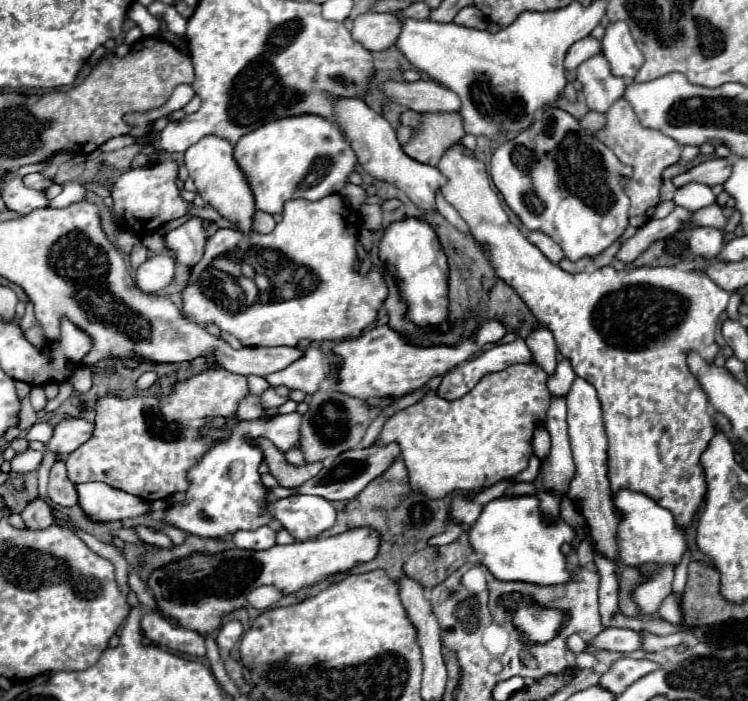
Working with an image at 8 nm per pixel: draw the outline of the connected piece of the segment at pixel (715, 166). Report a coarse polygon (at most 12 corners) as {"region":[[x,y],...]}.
{"region":[[732,161],[700,163],[674,177],[680,187],[690,181],[716,185],[732,173]]}

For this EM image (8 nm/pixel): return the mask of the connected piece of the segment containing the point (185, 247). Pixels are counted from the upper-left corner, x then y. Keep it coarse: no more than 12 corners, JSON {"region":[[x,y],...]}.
{"region":[[190,217],[166,235],[178,263],[194,267],[206,247],[204,221]]}

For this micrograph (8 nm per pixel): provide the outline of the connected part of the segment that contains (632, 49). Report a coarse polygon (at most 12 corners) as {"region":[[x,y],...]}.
{"region":[[624,21],[610,23],[602,55],[614,75],[634,79],[642,51]]}

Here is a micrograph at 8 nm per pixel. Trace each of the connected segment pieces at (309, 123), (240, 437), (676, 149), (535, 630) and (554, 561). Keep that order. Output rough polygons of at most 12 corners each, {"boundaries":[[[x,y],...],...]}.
{"boundaries":[[[282,117],[236,143],[256,209],[340,193],[358,159],[338,125]],[[298,411],[236,421],[188,471],[164,521],[196,537],[274,519],[306,541],[330,529],[324,497],[268,501],[268,439],[300,447]],[[618,99],[594,137],[634,169],[630,215],[658,205],[662,171],[682,145],[642,127]],[[518,591],[500,603],[526,645],[552,641],[570,617]],[[538,497],[490,501],[468,529],[500,581],[570,581],[574,529]]]}

